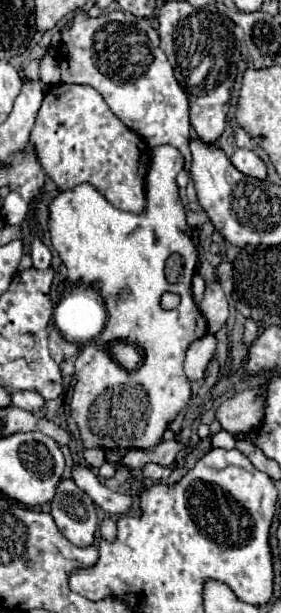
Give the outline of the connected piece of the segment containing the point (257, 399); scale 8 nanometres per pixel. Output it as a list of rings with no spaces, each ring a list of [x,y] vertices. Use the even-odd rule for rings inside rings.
[[[265,386],[243,390],[219,406],[217,420],[221,422],[221,428],[231,434],[253,432],[263,422],[263,406]]]

